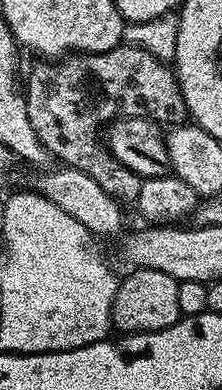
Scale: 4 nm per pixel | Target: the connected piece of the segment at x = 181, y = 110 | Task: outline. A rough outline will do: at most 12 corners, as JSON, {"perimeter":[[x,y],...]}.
{"perimeter":[[121,43],[35,63],[29,123],[115,201],[144,178],[107,150],[120,117],[188,116],[175,70]]}

